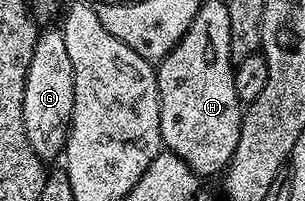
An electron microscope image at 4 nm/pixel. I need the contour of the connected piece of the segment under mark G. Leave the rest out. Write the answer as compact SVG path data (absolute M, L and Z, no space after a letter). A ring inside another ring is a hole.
M59 29L42 31L35 37L32 60L25 78L24 128L29 145L43 162L50 162L65 151L66 136L70 131L74 109L75 86L72 60Z

